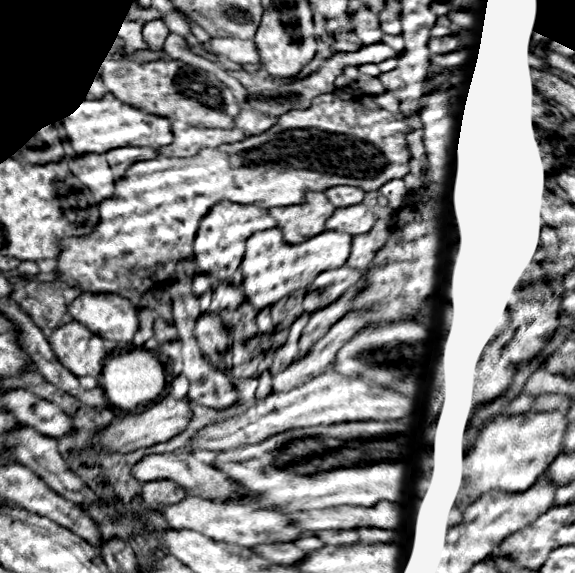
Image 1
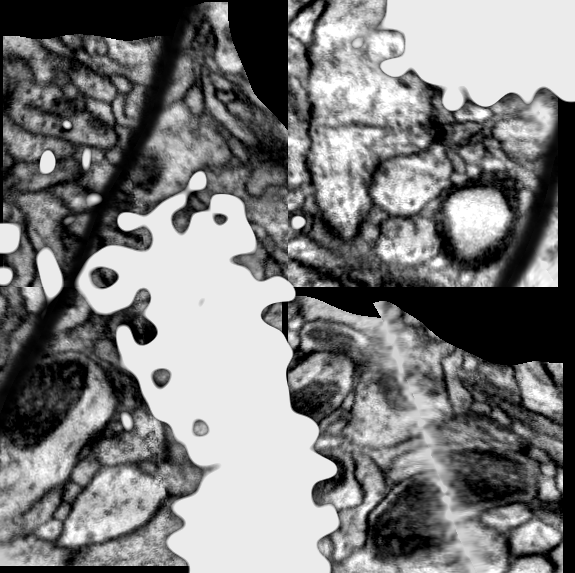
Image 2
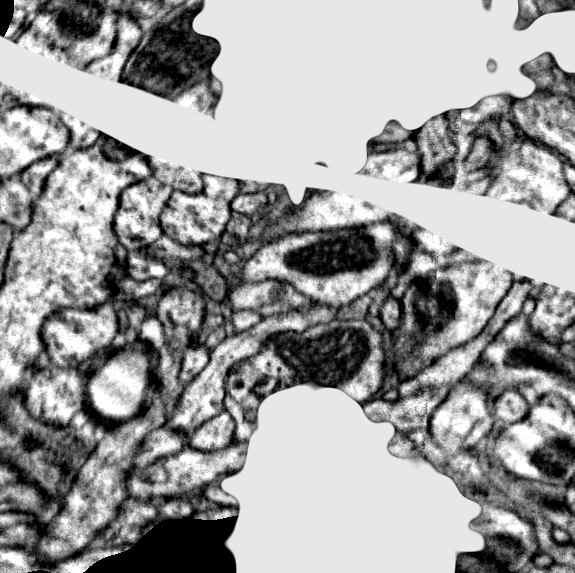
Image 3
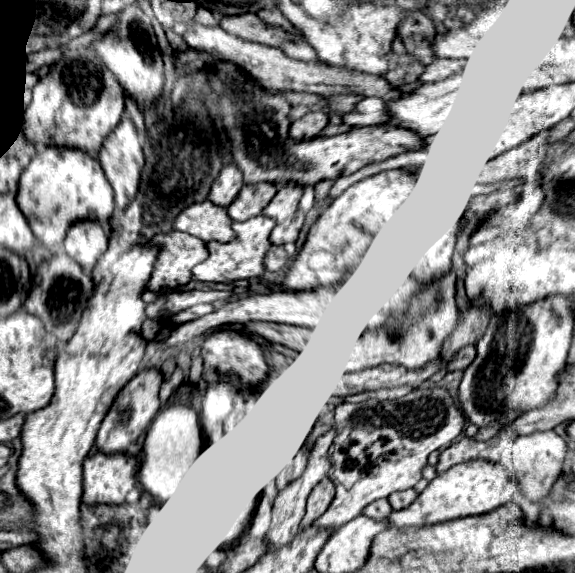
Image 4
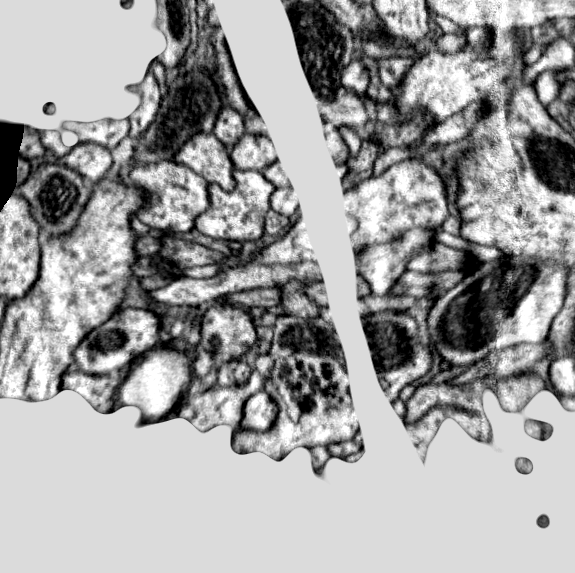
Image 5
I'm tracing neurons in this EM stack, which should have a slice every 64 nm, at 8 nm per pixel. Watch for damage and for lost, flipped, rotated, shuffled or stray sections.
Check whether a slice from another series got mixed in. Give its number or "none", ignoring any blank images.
none

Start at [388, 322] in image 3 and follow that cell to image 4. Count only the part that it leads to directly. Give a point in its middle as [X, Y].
[462, 360]

